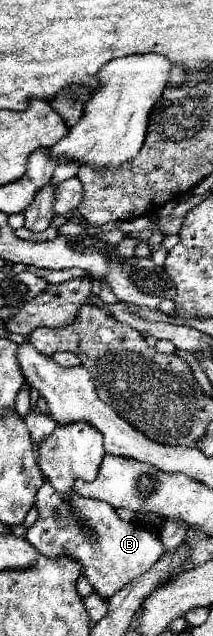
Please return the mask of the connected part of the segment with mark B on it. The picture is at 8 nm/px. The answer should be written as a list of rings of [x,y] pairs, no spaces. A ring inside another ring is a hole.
[[[44,482],[38,488],[34,506],[38,510],[38,520],[28,528],[26,540],[40,554],[64,554],[80,560],[88,582],[102,598],[110,598],[132,578],[150,570],[150,566],[164,554],[164,544],[156,528],[146,526],[140,520],[122,520],[112,506],[106,506],[106,502],[82,498],[78,494],[66,502],[66,498],[62,498],[62,494],[58,494],[50,482]]]

